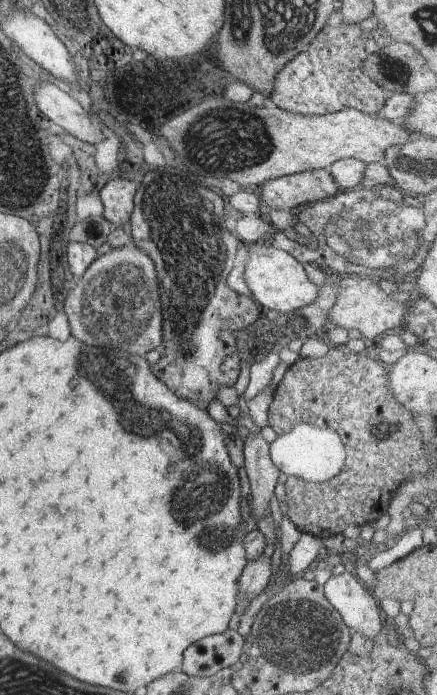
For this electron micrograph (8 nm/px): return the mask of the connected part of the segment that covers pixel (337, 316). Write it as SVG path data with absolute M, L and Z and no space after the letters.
M348 276L345 281L338 284L338 302L328 314L328 324L342 326L346 330L353 328L368 340L377 340L390 332L399 331L407 314L408 304L390 298L375 280Z

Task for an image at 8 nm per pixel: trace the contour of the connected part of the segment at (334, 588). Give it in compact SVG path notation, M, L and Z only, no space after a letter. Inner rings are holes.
M346 570L337 576L332 575L323 585L327 600L341 614L350 631L358 631L365 637L374 639L383 629L387 618L379 606L378 600L373 596L372 591L363 582L360 582L351 571Z

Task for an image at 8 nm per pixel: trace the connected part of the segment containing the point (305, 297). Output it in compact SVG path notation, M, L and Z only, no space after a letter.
M249 243L248 255L244 264L242 278L252 293L251 298L259 306L265 306L269 310L276 310L286 316L289 313L300 310L312 304L319 295L319 286L316 286L306 274L304 265L298 262L291 254L276 248L272 243Z

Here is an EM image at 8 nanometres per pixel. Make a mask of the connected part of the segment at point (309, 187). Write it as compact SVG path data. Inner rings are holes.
M318 169L283 176L265 182L264 187L261 191L263 198L262 205L267 204L267 209L282 209L296 212L297 210L303 208L304 206L309 205L310 203L315 203L321 200L326 200L326 198L330 198L331 196L336 196L336 194L340 193L342 189L340 186L338 186L336 180L334 180L332 174L330 174L330 171L328 169Z

